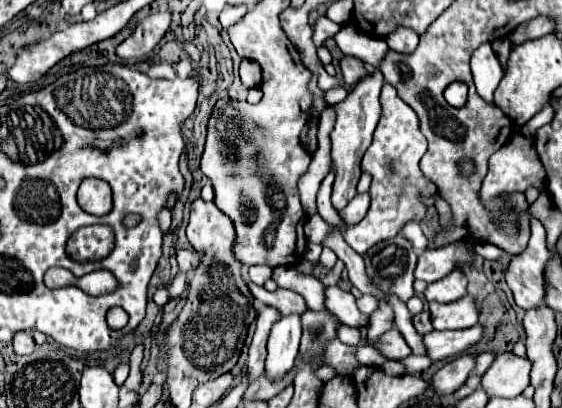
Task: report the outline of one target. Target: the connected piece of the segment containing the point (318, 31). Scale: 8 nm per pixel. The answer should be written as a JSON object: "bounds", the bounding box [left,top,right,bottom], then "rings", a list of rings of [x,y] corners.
{"bounds":[312,16,342,48],"rings":[[[326,16],[318,18],[318,22],[316,22],[316,26],[314,26],[314,36],[312,36],[312,40],[314,40],[316,48],[318,48],[320,44],[324,44],[324,40],[326,40],[326,38],[332,38],[334,34],[338,34],[338,30],[342,30],[342,26],[340,26],[340,24],[336,24],[336,22],[328,20]]]}

